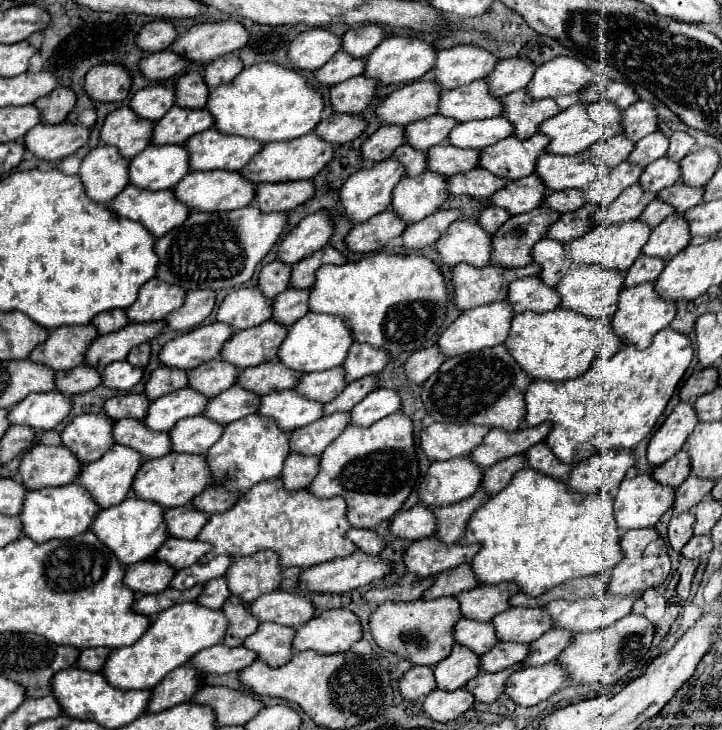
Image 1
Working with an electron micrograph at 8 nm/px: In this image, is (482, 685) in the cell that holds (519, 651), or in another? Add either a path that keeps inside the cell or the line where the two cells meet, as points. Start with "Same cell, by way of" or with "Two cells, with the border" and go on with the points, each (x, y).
Two cells, with the border (482, 672), (497, 673), (502, 671), (502, 669), (507, 669), (508, 667), (513, 667), (515, 664), (520, 664), (521, 662), (523, 662)

